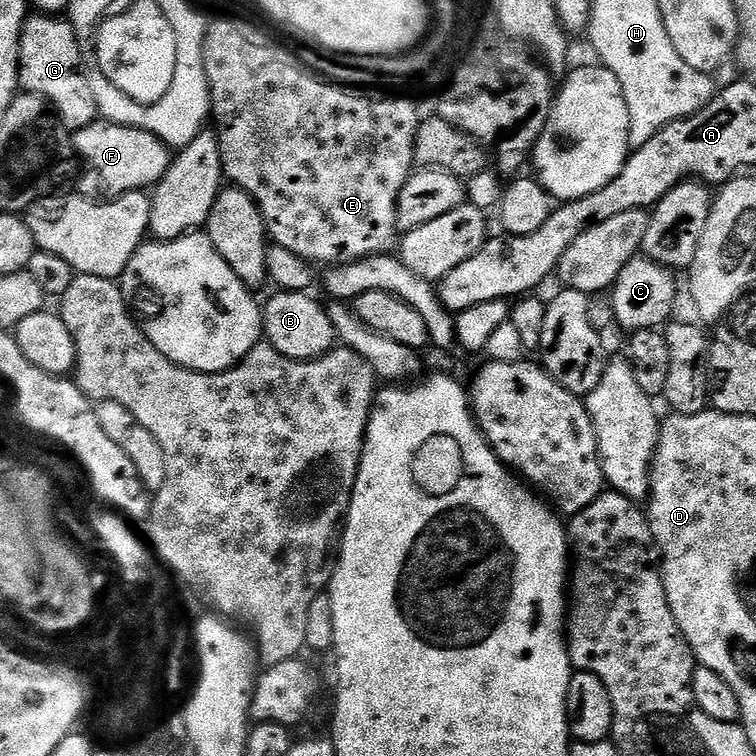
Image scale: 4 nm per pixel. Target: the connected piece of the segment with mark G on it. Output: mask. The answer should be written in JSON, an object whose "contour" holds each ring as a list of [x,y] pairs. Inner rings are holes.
{"contour":[[[32,14],[24,21],[20,35],[20,88],[24,92],[33,92],[35,96],[46,97],[69,133],[82,130],[96,121],[94,90],[84,70],[84,55],[80,53],[80,43],[71,19],[60,14]]]}

